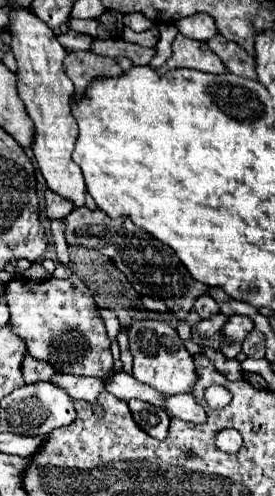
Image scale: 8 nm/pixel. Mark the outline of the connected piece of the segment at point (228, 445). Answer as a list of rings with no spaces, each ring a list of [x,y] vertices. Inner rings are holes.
[[[226,429],[226,431],[222,431],[218,437],[216,437],[216,441],[218,441],[218,447],[222,449],[222,451],[226,451],[226,453],[234,453],[236,449],[240,449],[240,437],[230,437],[230,431]]]

